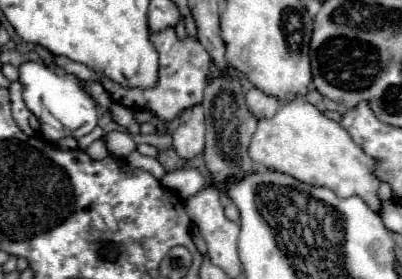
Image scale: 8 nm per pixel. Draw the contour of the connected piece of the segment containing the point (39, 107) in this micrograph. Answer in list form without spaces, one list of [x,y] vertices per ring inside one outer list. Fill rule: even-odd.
[[[23,62],[19,66],[19,82],[23,84],[23,100],[27,108],[38,118],[40,124],[44,124],[44,116],[53,114],[69,132],[77,130],[77,138],[89,134],[97,120],[99,110],[93,96],[85,90],[81,80],[73,74],[63,74],[53,68],[49,68],[43,62]]]

